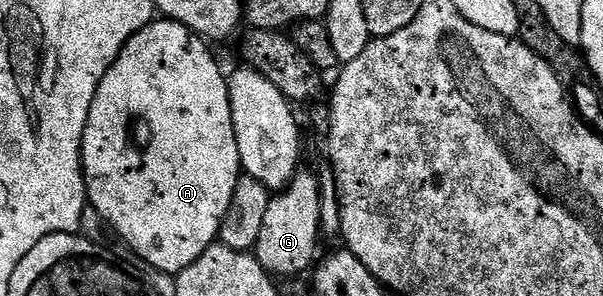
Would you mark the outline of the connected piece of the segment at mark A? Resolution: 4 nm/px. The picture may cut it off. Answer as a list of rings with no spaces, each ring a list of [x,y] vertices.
[[[155,20],[143,30],[138,30],[126,42],[126,47],[118,58],[110,65],[104,80],[96,88],[96,96],[92,100],[92,108],[88,112],[88,124],[84,128],[84,140],[82,141],[82,173],[86,176],[86,196],[89,205],[93,206],[104,220],[110,222],[110,227],[121,236],[122,241],[134,251],[135,255],[147,266],[156,268],[165,274],[175,276],[182,273],[204,252],[209,246],[219,241],[222,232],[222,221],[228,212],[228,206],[232,204],[232,198],[236,192],[236,184],[243,177],[242,161],[240,160],[240,148],[236,144],[236,132],[232,124],[232,104],[230,103],[230,84],[227,75],[222,75],[214,54],[198,35],[179,22],[169,20]]]

